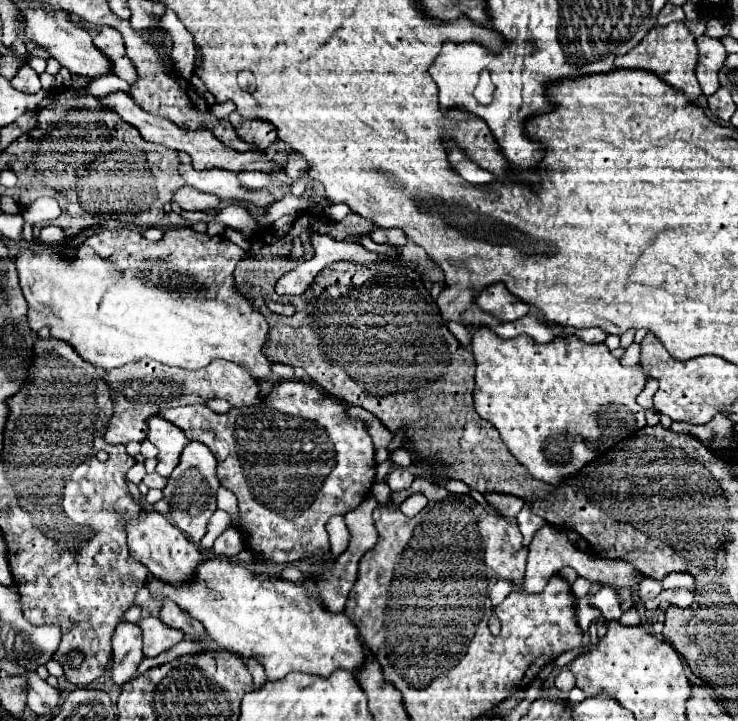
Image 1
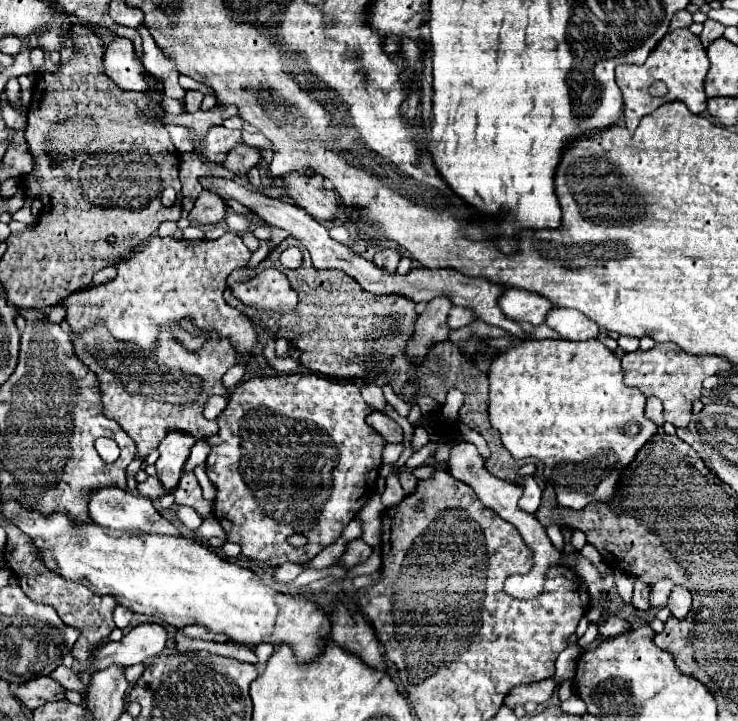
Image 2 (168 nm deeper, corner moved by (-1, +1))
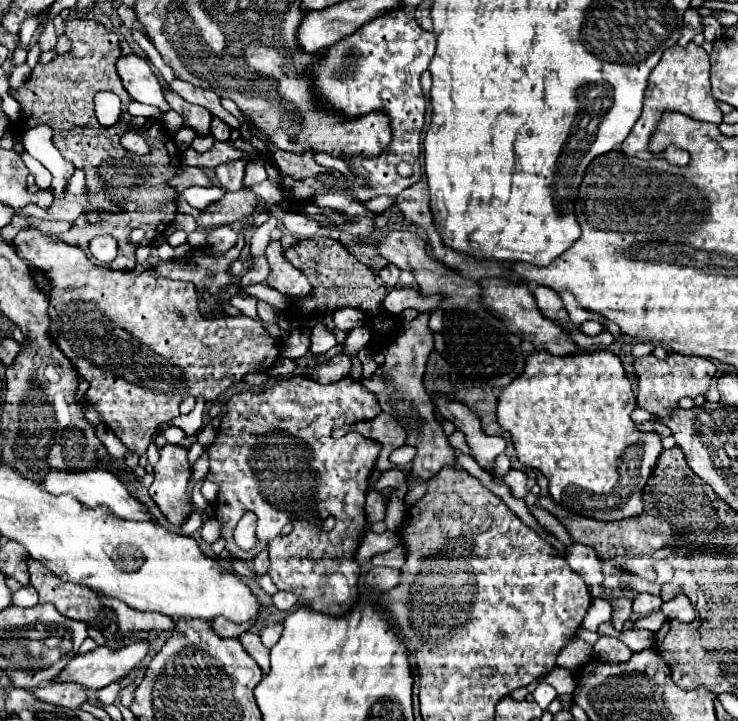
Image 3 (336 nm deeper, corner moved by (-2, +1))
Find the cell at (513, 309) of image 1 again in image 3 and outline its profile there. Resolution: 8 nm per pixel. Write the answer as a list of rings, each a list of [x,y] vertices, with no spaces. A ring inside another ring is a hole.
[[[536,286],[534,288],[534,298],[538,302],[538,310],[542,312],[544,318],[550,318],[550,320],[556,320],[560,324],[568,324],[568,314],[566,310],[562,310],[562,300],[560,296],[552,290],[552,288],[546,288],[546,286]]]

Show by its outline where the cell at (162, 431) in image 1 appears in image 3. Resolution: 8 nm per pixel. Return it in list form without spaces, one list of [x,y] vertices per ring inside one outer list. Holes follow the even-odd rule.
[[[164,444],[160,448],[160,462],[154,468],[154,482],[148,488],[148,494],[158,504],[160,512],[172,522],[180,526],[182,520],[192,512],[188,480],[190,480],[190,462],[188,448],[178,444]]]

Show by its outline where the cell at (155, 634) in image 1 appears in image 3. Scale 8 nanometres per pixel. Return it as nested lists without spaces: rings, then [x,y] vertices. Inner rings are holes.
[[[138,638],[132,644],[110,650],[108,646],[96,646],[92,652],[74,656],[60,672],[62,682],[76,682],[88,690],[100,690],[110,682],[122,680],[136,668],[148,654],[150,640]]]

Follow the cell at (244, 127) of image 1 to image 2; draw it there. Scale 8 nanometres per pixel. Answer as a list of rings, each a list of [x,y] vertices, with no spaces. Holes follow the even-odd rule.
[[[239,144],[227,154],[223,168],[227,168],[233,174],[247,174],[253,166],[259,164],[259,160],[261,160],[261,154],[255,148],[247,144]]]

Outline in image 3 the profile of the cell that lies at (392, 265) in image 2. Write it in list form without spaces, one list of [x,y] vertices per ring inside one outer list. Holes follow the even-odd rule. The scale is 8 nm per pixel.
[[[388,264],[388,266],[384,266],[380,272],[378,272],[378,276],[380,276],[380,280],[386,284],[386,286],[390,286],[390,288],[394,288],[394,286],[398,286],[398,278],[400,278],[400,270],[394,266],[394,264]]]

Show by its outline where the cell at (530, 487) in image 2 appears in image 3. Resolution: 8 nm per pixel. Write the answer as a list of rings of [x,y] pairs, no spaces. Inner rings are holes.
[[[510,470],[510,474],[504,480],[510,484],[514,498],[526,498],[526,494],[528,494],[528,476],[526,476],[526,472]]]

